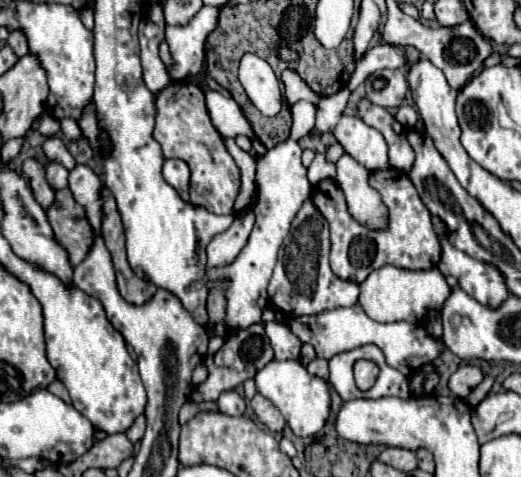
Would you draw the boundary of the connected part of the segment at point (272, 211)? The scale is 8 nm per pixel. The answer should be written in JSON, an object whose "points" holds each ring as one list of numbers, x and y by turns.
{"points":[[288,138,286,142,270,148,262,158,258,158,258,174,256,174,256,200,254,200,254,230,246,242,246,246,240,250,236,260,230,266,222,268,208,268,210,280,220,280,228,284,228,312,226,312,226,324,234,330,252,326,254,322,260,322,262,310,268,306,266,286,272,278,272,270,276,266,278,248,284,240,284,236,290,230,290,222,294,220,296,212,300,210,302,202,310,194,312,186,306,178,306,168,302,166,302,148,296,140]]}

